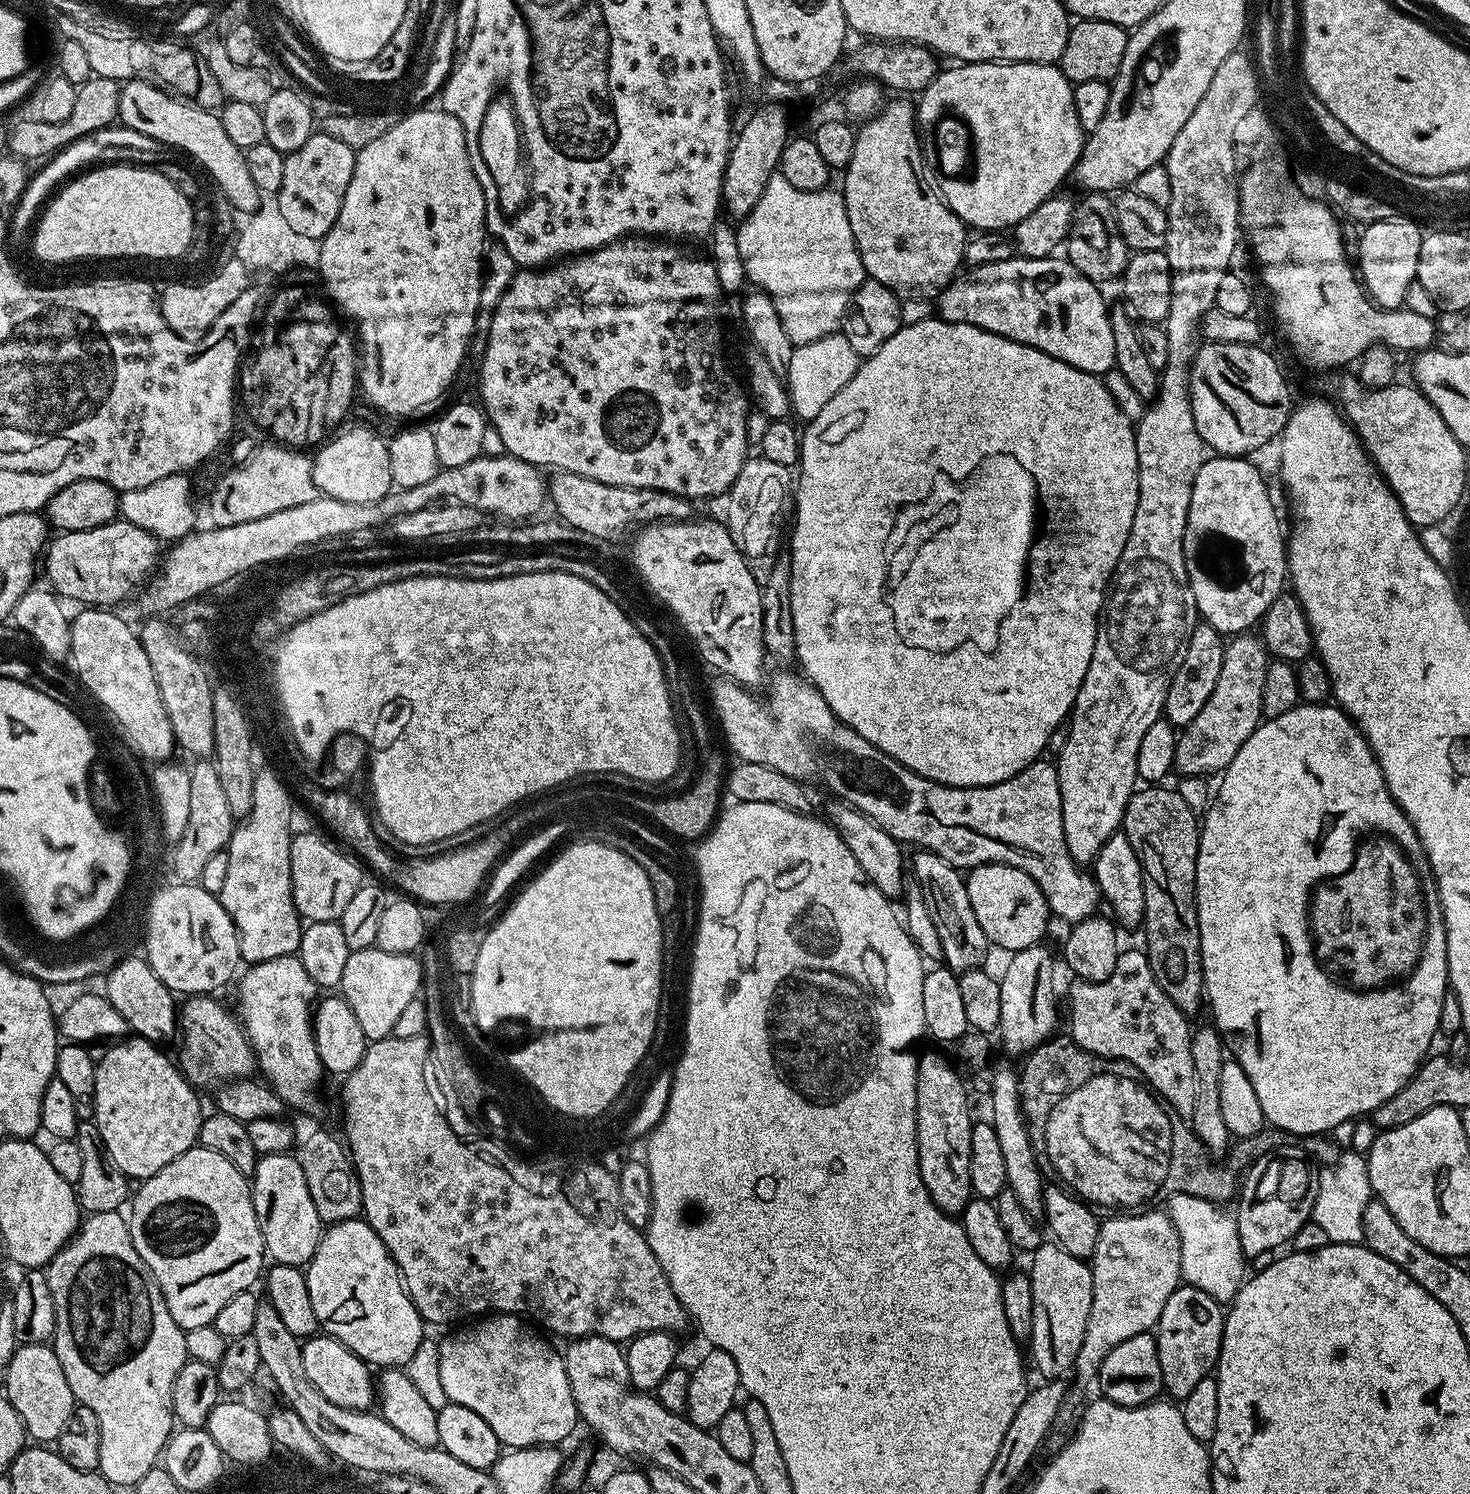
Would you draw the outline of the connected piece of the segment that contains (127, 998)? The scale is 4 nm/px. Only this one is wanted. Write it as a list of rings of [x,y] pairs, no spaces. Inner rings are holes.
[[[125,955],[108,969],[108,1001],[114,1010],[118,1010],[118,1014],[122,1014],[122,1018],[126,1018],[129,1029],[135,1035],[143,1036],[149,1042],[161,1042],[160,1040],[168,1040],[171,1036],[173,1039],[178,1032],[177,997],[158,978],[147,959],[137,956]]]

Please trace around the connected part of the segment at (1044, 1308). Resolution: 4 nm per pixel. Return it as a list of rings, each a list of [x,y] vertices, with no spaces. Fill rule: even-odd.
[[[1055,1242],[1041,1243],[1031,1253],[1030,1275],[1034,1286],[1034,1326],[1030,1337],[1036,1360],[1075,1361],[1084,1344],[1092,1305],[1092,1269],[1087,1259],[1070,1254]]]

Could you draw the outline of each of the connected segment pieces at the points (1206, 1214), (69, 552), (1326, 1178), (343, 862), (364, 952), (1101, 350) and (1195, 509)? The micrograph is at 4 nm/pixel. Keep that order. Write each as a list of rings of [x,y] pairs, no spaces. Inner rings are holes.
[[[1181,1192],[1167,1201],[1166,1211],[1180,1240],[1181,1279],[1189,1287],[1210,1294],[1222,1306],[1231,1303],[1239,1292],[1246,1274],[1246,1258],[1238,1239],[1235,1215],[1209,1200]]]
[[[117,518],[106,526],[94,526],[94,530],[53,535],[42,556],[42,572],[52,583],[48,583],[51,591],[65,601],[77,600],[80,606],[116,606],[112,604],[139,593],[149,583],[161,560],[162,544],[154,534]]]
[[[1356,1150],[1343,1151],[1335,1164],[1319,1169],[1312,1219],[1325,1231],[1329,1243],[1361,1243],[1362,1216],[1373,1194],[1369,1182],[1367,1157],[1363,1153],[1356,1153]]]
[[[297,831],[290,846],[290,878],[294,894],[295,912],[308,922],[339,921],[343,910],[349,905],[362,884],[365,869],[359,860],[347,851],[327,844],[316,832]],[[340,851],[340,852],[339,852]]]
[[[378,947],[352,951],[342,970],[339,995],[354,1010],[354,1018],[362,1026],[362,1034],[371,1042],[392,1035],[402,1009],[418,999],[422,992],[422,964],[412,954],[390,954]]]
[[[1055,255],[1041,260],[1013,258],[978,266],[957,275],[938,297],[939,319],[973,324],[1002,338],[1010,338],[1034,350],[1042,350],[1042,354],[1050,354],[1050,358],[1058,358],[1078,370],[1103,377],[1116,367],[1114,330],[1109,305],[1104,305],[1104,296],[1100,293],[1103,291],[1093,280],[1081,274],[1068,259],[1056,259]]]
[[[1219,454],[1205,459],[1198,478],[1194,478],[1184,531],[1184,561],[1199,619],[1222,634],[1244,634],[1255,629],[1263,621],[1266,610],[1270,610],[1274,598],[1285,591],[1289,579],[1286,528],[1280,525],[1280,516],[1263,474],[1250,461]]]

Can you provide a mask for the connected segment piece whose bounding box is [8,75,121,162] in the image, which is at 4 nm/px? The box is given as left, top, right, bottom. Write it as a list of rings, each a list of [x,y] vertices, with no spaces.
[[[93,75],[91,79],[77,87],[73,111],[66,121],[50,123],[29,118],[29,120],[22,120],[14,126],[11,125],[8,138],[9,151],[28,162],[40,158],[44,160],[77,140],[89,137],[99,129],[109,127],[117,119],[120,89],[119,81]]]

